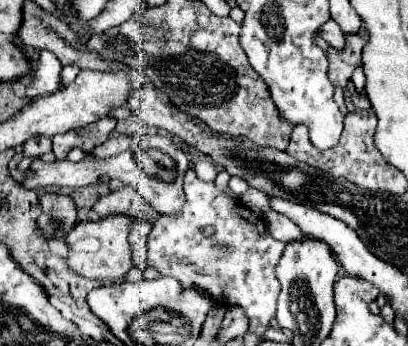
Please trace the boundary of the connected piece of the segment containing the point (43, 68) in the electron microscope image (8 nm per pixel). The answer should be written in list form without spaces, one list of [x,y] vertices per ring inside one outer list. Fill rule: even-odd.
[[[40,50],[40,62],[38,62],[38,74],[34,78],[34,84],[26,88],[26,96],[33,99],[40,94],[50,94],[60,88],[60,70],[62,64],[56,60],[56,56],[50,50]]]

